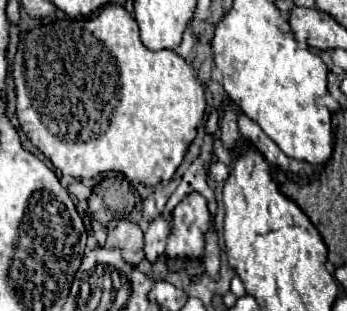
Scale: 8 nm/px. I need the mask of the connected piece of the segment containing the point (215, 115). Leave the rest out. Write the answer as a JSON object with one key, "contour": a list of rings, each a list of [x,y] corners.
{"contour":[[[212,112],[212,116],[208,118],[206,122],[206,136],[204,136],[204,146],[202,146],[202,154],[198,156],[198,160],[194,160],[188,170],[184,172],[182,176],[182,182],[180,186],[174,190],[174,194],[168,198],[168,202],[164,204],[162,208],[162,216],[168,216],[174,206],[192,190],[198,190],[200,194],[204,194],[208,198],[208,204],[210,204],[210,210],[212,214],[216,214],[216,200],[214,200],[214,192],[210,190],[210,186],[206,184],[206,166],[208,166],[208,160],[210,160],[210,154],[212,154],[212,134],[216,132],[218,128],[218,120],[220,120],[220,112]]]}

